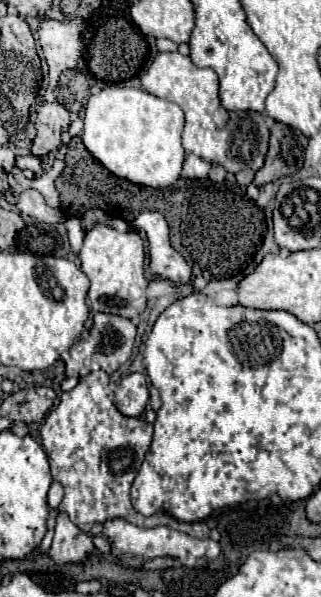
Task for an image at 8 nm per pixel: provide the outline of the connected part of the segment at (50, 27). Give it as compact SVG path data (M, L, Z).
M80 16L68 20L44 18L40 22L38 38L49 66L48 84L42 91L45 101L56 101L54 90L58 85L60 74L68 68L78 66L84 52L84 42L82 42L84 32L86 32L86 22Z

